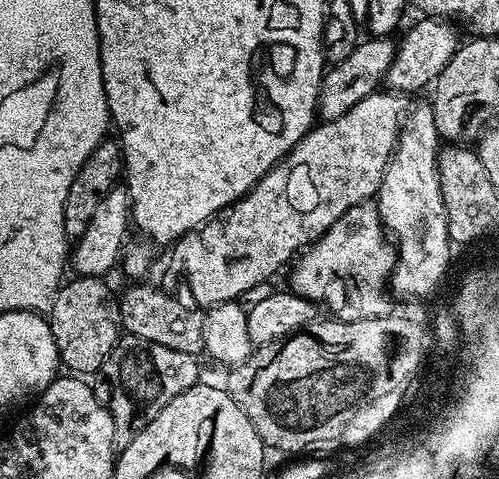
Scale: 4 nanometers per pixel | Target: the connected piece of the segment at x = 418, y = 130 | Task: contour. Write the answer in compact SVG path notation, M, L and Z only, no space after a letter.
M421 102L404 115L397 146L389 159L375 205L381 213L381 225L395 243L393 272L389 275L392 293L401 298L425 298L441 282L449 266L449 229L443 208L443 192L439 188L437 151L439 135L435 128L433 107Z

